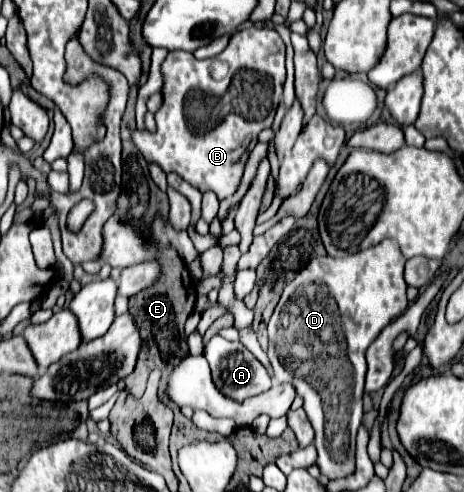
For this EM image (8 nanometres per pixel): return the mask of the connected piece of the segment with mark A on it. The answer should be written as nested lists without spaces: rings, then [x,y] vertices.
[[[212,337],[206,347],[204,347],[204,357],[210,363],[210,371],[212,371],[212,381],[214,385],[218,385],[218,389],[234,399],[234,401],[244,401],[246,397],[254,397],[260,395],[264,391],[270,389],[272,381],[270,375],[266,373],[264,365],[240,343],[240,341],[226,341],[222,337]]]

